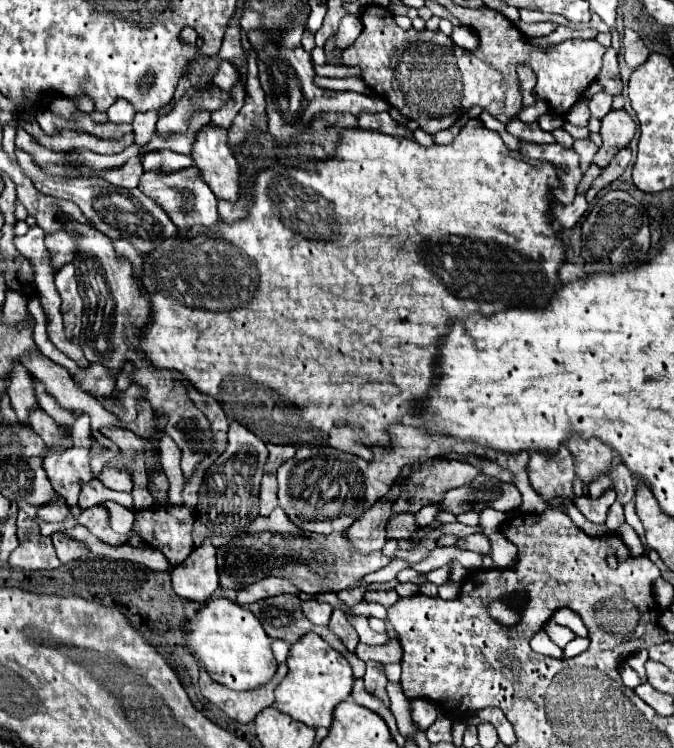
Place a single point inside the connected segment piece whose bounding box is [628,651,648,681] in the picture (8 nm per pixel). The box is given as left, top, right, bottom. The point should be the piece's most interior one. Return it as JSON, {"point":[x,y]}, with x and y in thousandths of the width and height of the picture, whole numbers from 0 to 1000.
{"point":[945,882]}

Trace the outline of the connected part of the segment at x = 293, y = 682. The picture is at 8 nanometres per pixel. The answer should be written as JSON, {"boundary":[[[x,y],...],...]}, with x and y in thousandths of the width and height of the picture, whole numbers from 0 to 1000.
{"boundary":[[[451,849],[451,854],[439,857],[430,865],[427,902],[409,918],[409,948],[457,972],[487,975],[493,969],[499,943],[522,929],[522,916],[525,905],[516,884],[501,870],[496,870],[475,849]]]}

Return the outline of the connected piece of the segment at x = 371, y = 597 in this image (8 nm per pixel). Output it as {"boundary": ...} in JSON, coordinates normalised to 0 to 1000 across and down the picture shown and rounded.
{"boundary":[[[579,787],[579,790],[543,790],[543,793],[540,793],[540,801],[543,801],[546,806],[564,806],[564,809],[570,809],[570,811],[579,811],[579,809],[588,806],[591,793],[588,793],[585,787]]]}

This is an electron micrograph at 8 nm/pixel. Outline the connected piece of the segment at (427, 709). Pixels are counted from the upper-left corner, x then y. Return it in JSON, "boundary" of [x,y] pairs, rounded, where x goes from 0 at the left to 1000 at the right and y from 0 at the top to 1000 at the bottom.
{"boundary":[[[617,934],[611,943],[611,961],[620,972],[638,972],[647,964],[650,953],[653,953],[653,945],[644,937]]]}

